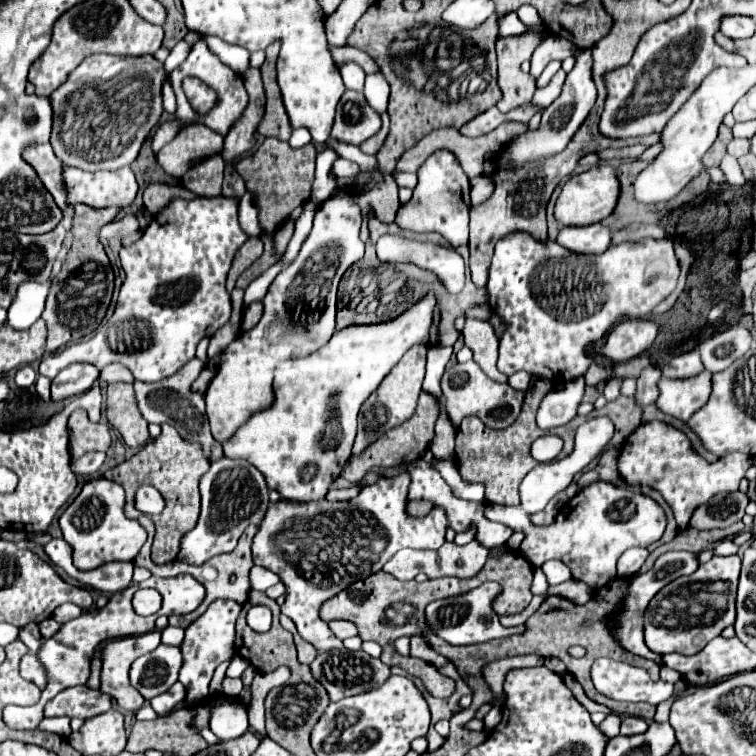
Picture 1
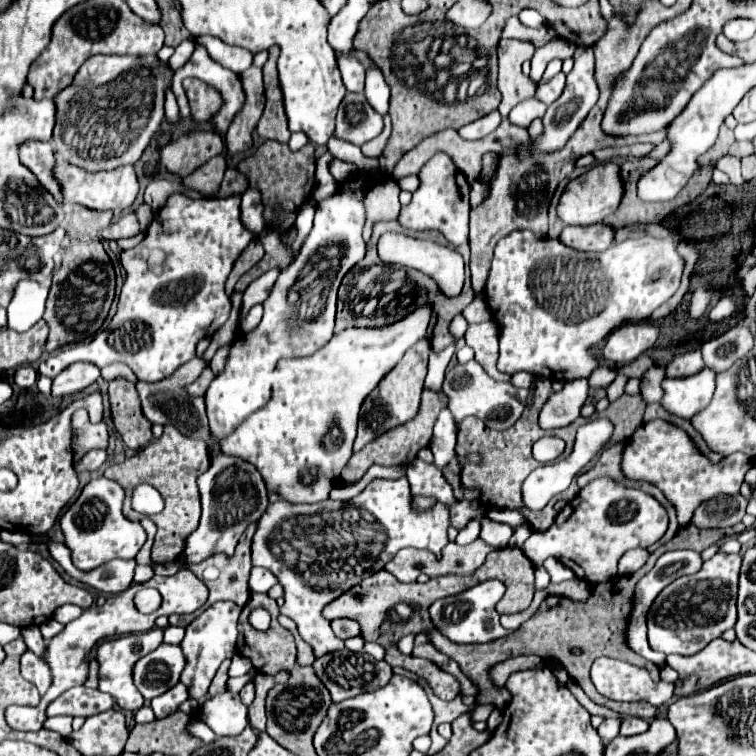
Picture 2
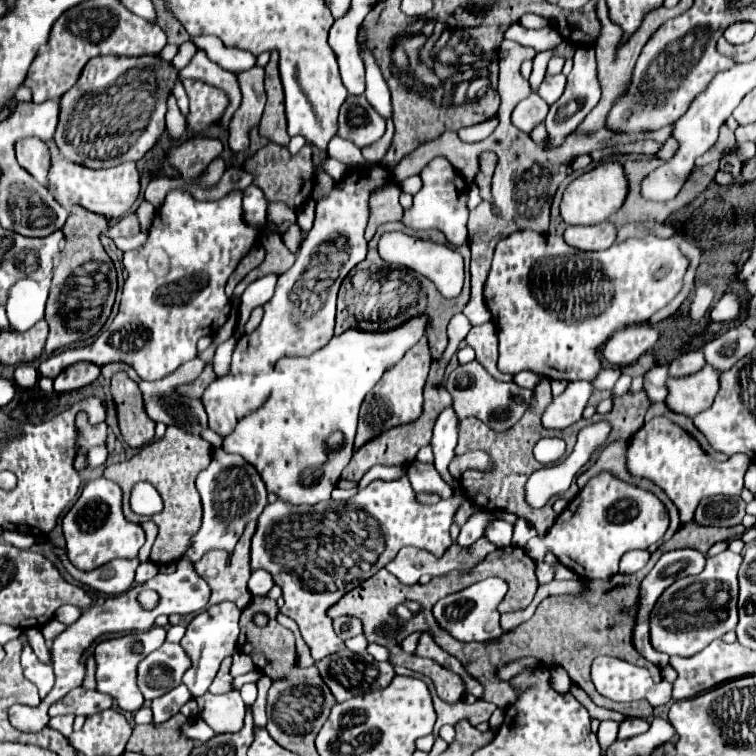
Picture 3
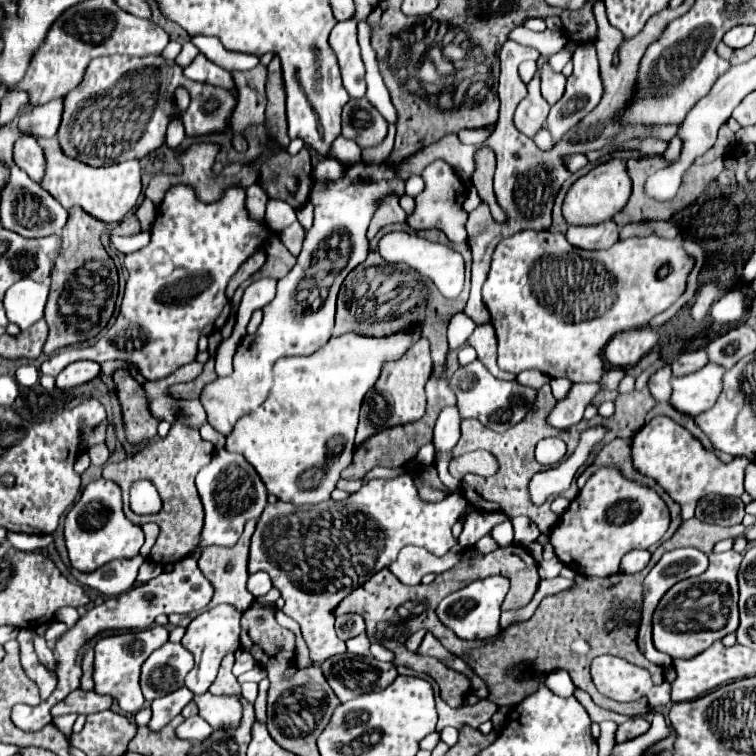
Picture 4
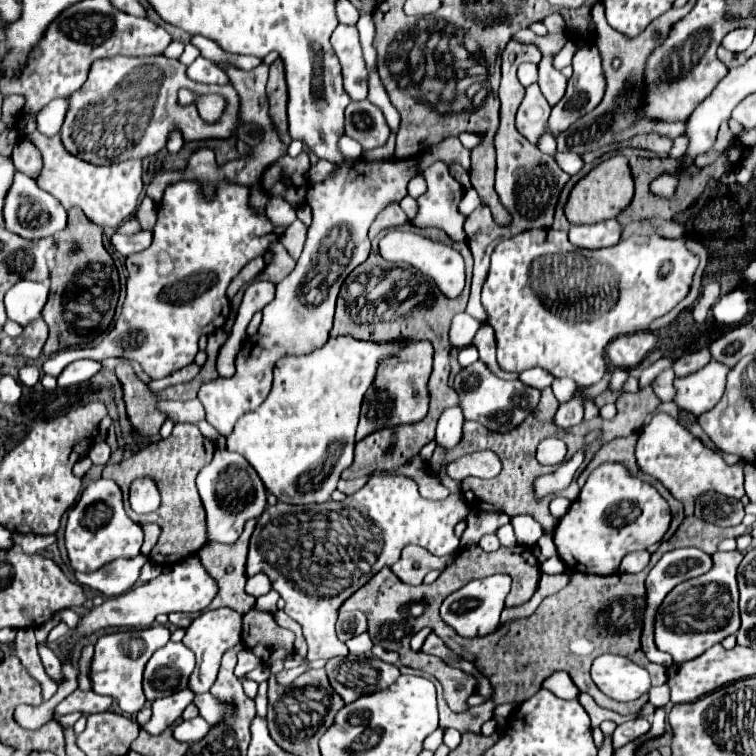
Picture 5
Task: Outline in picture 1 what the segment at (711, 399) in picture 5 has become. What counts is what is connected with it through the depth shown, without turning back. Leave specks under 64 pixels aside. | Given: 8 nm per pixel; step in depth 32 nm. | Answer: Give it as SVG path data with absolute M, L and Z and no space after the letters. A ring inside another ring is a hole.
M704 370L698 376L686 380L662 378L658 382L658 410L664 412L666 416L686 422L698 408L702 408L702 404L706 404L710 396L710 376L712 374Z

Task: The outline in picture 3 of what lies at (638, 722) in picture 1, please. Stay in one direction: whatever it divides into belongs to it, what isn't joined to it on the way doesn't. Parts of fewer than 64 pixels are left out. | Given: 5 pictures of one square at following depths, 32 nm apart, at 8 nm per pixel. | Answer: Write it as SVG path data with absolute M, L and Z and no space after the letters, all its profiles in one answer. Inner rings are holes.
M626 718L622 724L620 724L620 732L618 732L618 738L628 738L628 736L636 736L636 734L642 734L650 728L648 720L644 718Z

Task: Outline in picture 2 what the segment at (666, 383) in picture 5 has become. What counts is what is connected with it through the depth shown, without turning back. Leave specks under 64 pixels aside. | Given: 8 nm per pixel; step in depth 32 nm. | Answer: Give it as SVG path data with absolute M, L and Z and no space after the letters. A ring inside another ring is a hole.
M652 366L642 374L642 378L640 378L640 396L646 404L658 402L662 398L662 388L660 388L662 380L664 380L664 368L660 368L660 366Z

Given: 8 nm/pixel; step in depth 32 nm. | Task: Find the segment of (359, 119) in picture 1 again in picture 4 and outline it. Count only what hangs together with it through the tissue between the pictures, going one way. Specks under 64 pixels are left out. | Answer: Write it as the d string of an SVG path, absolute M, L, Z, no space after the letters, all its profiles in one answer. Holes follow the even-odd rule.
M350 98L342 108L342 136L354 140L360 148L382 142L386 132L388 122L366 98Z

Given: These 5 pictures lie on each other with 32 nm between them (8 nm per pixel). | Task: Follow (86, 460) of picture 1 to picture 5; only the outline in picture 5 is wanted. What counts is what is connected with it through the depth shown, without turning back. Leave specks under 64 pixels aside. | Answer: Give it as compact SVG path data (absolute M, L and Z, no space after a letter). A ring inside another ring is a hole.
M98 442L98 444L92 444L92 448L90 448L90 460L94 462L94 464L106 464L108 462L108 458L110 458L110 446L106 444L106 442Z

